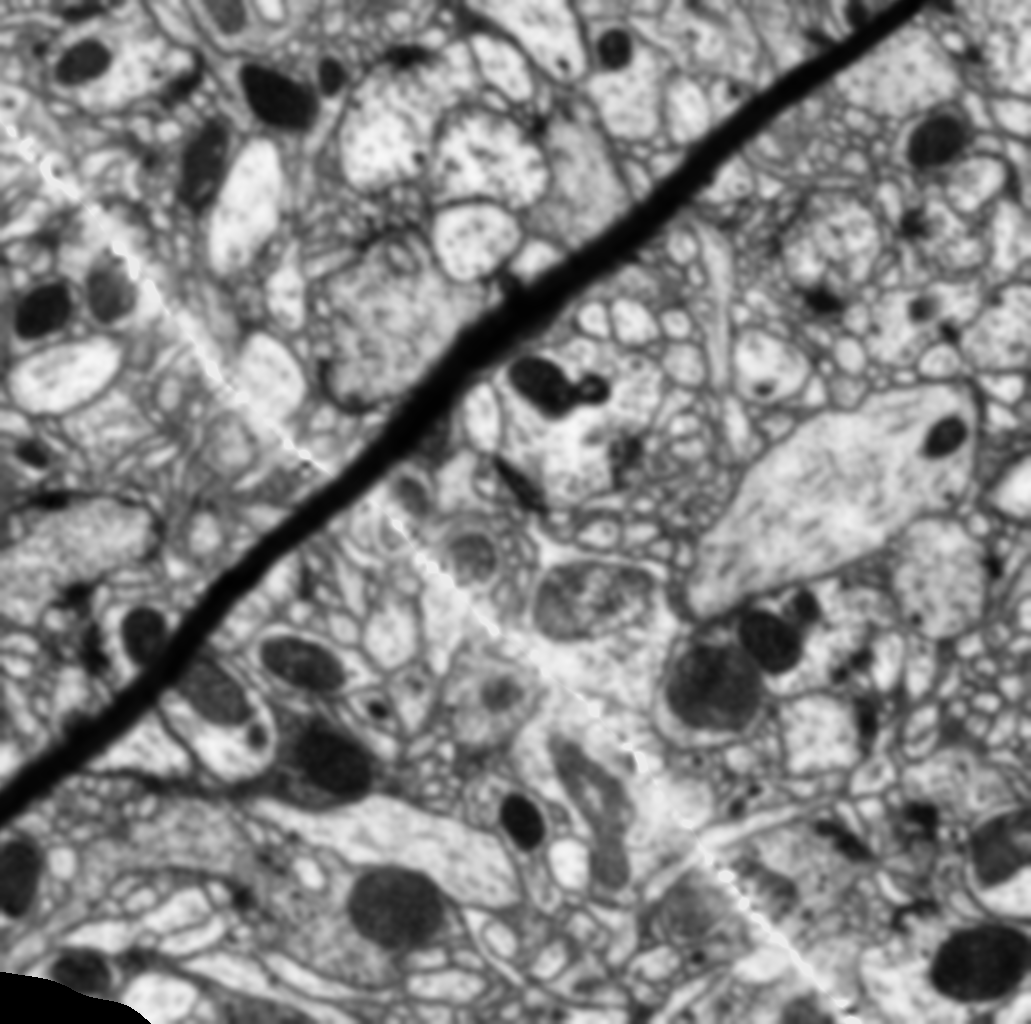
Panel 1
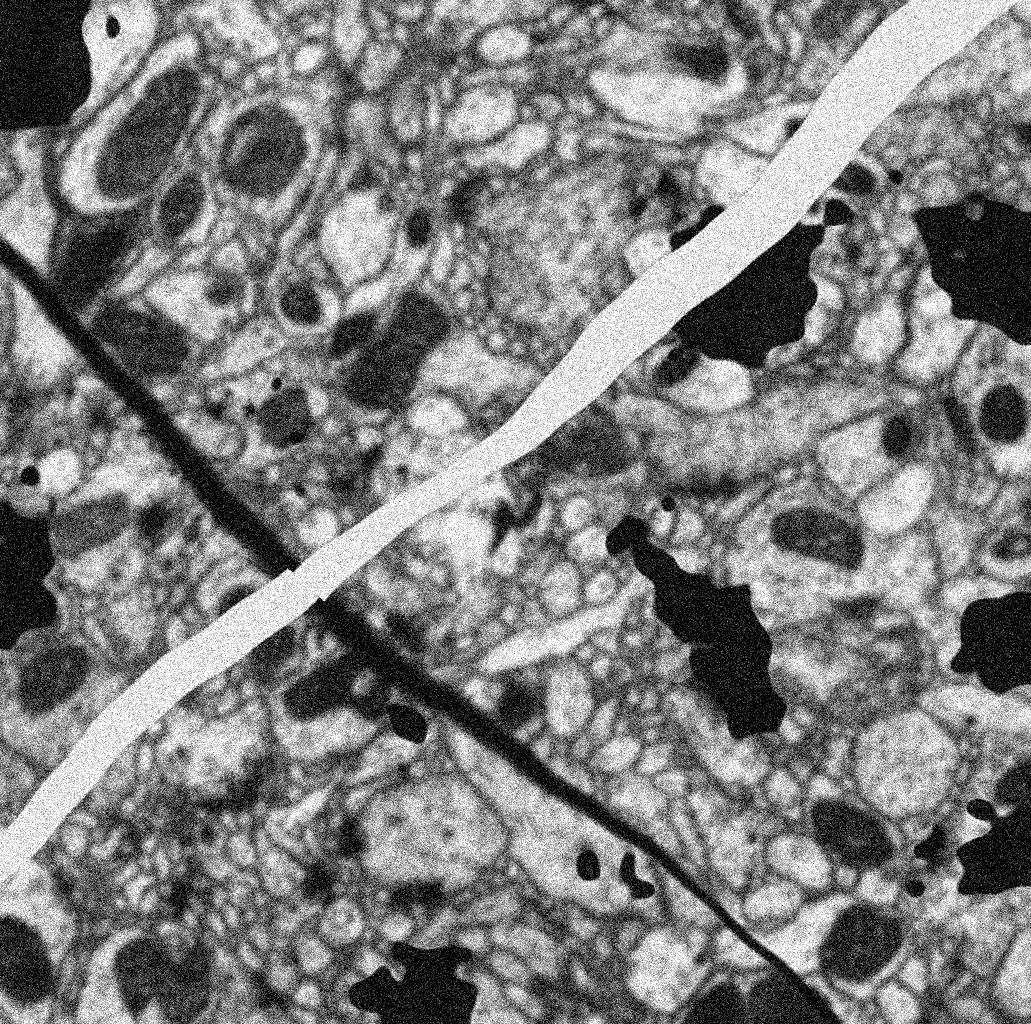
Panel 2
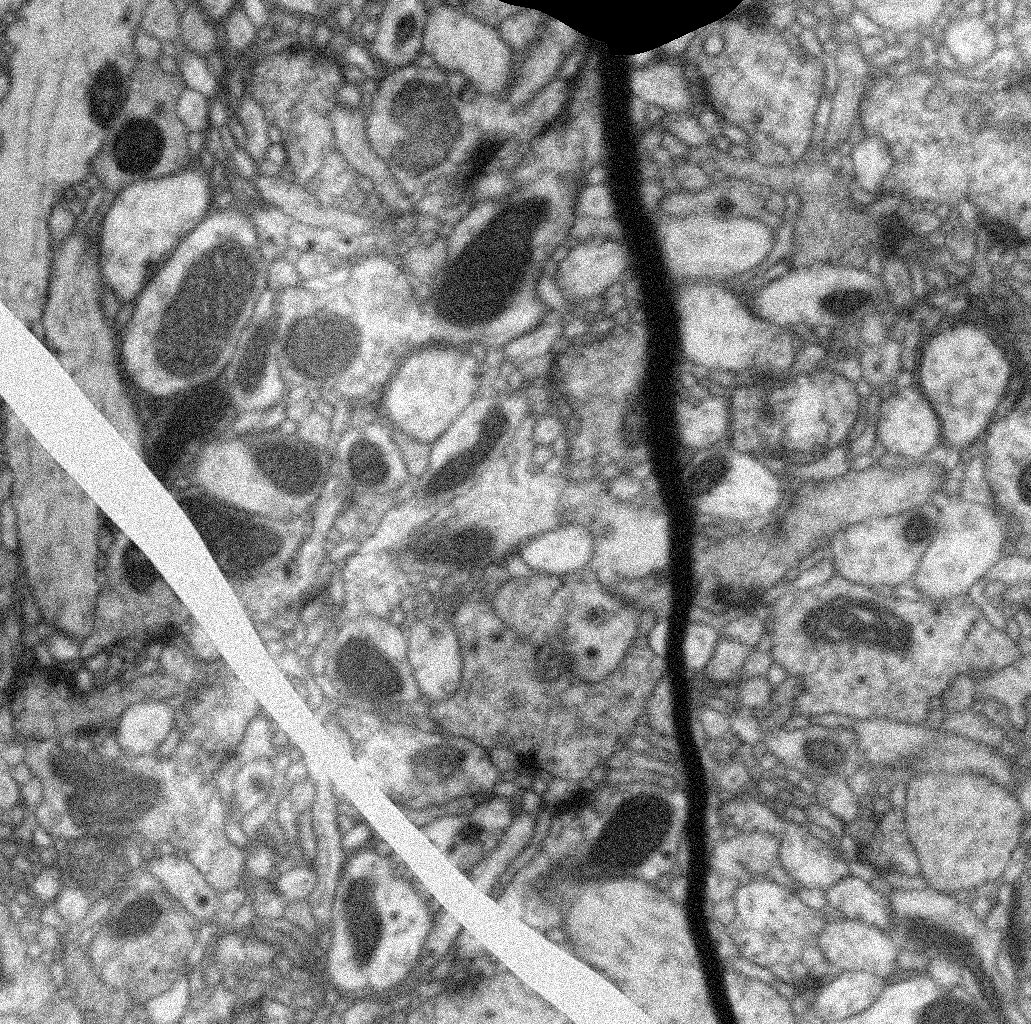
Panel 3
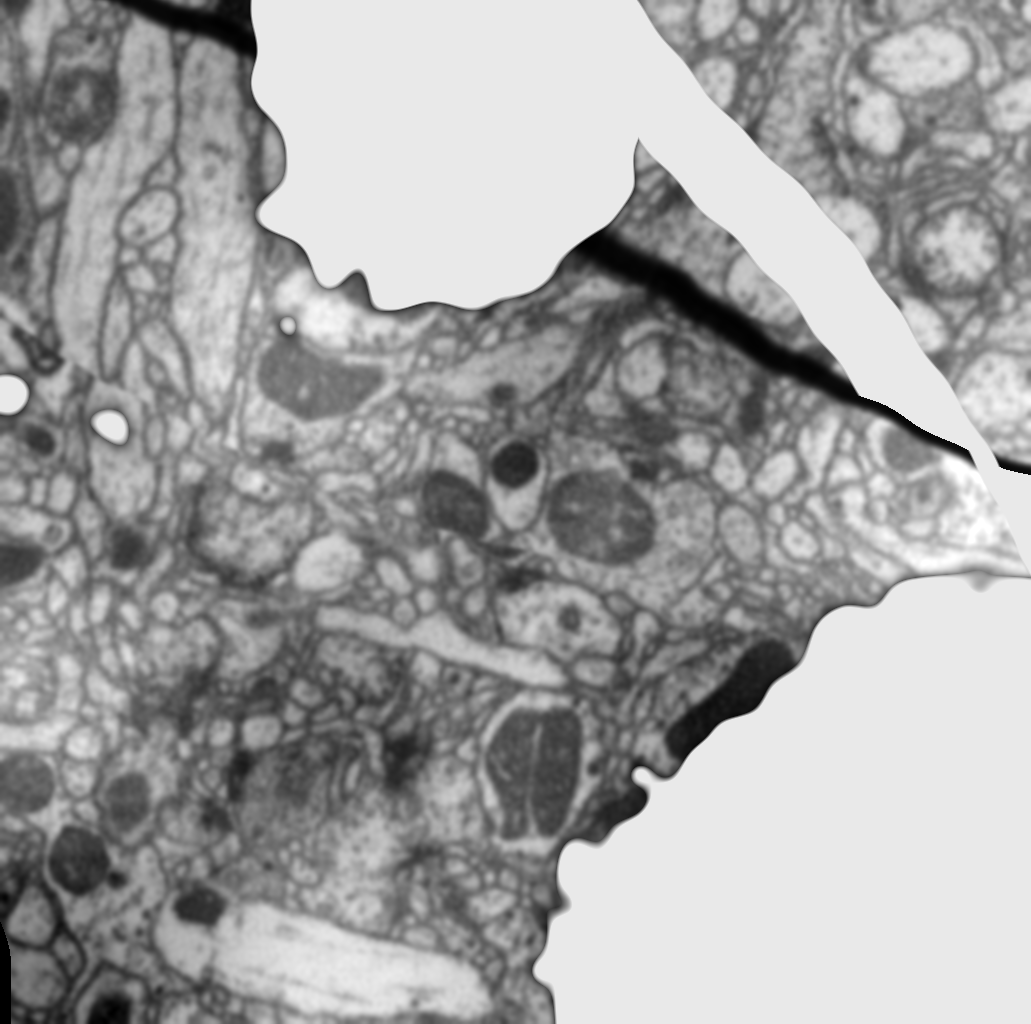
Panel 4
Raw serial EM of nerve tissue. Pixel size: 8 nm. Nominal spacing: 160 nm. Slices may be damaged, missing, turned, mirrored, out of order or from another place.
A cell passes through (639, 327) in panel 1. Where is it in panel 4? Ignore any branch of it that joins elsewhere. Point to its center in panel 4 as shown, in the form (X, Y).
(776, 474)

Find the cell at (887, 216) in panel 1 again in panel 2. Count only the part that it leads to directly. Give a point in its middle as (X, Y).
(782, 790)

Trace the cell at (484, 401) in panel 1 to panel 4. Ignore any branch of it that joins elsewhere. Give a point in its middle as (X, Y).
(642, 371)

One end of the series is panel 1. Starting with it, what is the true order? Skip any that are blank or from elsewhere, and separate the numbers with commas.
1, 2, 3, 4

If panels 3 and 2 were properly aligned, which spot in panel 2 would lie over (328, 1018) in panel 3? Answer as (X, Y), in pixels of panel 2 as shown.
(249, 821)

